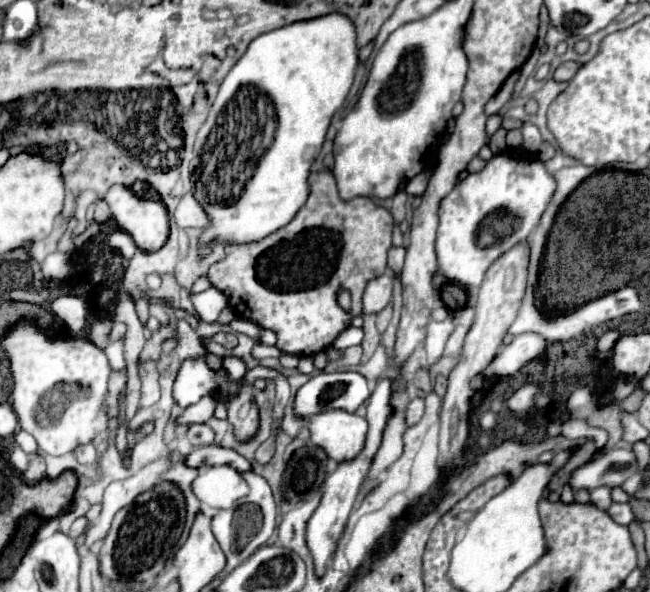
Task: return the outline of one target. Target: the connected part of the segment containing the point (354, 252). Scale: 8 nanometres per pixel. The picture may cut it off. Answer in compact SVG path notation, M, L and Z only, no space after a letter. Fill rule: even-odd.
M330 171L310 173L308 185L310 195L288 225L254 243L226 245L226 257L214 263L208 271L208 279L228 297L230 307L238 317L250 319L260 327L274 331L278 335L278 349L300 357L308 357L330 347L334 339L350 327L352 317L362 313L362 291L366 283L386 271L386 255L392 247L394 227L390 211L376 207L372 199L358 197L344 203L338 197L336 181ZM342 287L352 295L350 311L340 309L336 303L336 293Z

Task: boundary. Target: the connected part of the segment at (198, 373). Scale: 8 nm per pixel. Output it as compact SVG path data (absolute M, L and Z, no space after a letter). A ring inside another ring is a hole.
M226 355L222 357L222 365L220 369L212 369L206 361L206 357L188 357L186 361L182 361L182 365L178 367L178 375L174 379L174 389L172 389L172 397L180 407L188 407L198 403L202 397L206 395L216 395L218 401L226 401L230 397L234 397L240 391L240 383L246 375L246 363L240 357L234 355Z

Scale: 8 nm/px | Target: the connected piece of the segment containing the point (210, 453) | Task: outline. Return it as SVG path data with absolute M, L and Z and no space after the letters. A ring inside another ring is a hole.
M206 445L206 447L196 447L196 449L192 449L188 455L186 455L186 459L184 459L184 463L188 465L188 467L192 467L192 469L198 469L198 467L206 467L206 465L232 465L234 469L238 469L240 473L242 471L250 471L252 469L252 463L250 461L246 461L240 453L236 453L236 451L232 451L232 449L224 449L224 447L220 447L220 445Z

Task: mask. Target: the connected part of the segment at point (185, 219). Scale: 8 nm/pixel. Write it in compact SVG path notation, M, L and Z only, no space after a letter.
M192 193L184 195L184 199L180 201L178 209L176 209L176 221L182 229L186 227L206 227L210 223L208 213L204 211L204 207L196 201L196 197Z

